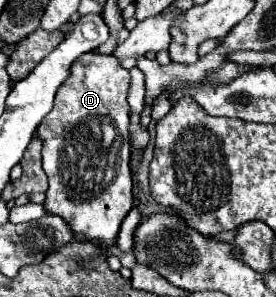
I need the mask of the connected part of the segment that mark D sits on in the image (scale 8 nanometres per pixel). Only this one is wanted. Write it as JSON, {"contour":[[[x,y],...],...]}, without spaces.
{"contour":[[[86,53],[82,57],[78,57],[78,61],[74,61],[74,69],[70,69],[70,77],[66,77],[66,85],[62,85],[62,89],[58,89],[58,97],[54,99],[54,109],[42,119],[42,125],[38,127],[38,135],[44,141],[44,149],[42,149],[42,159],[44,159],[44,171],[48,175],[48,191],[46,191],[46,203],[44,209],[50,215],[58,215],[62,217],[74,235],[84,237],[86,241],[96,241],[98,249],[102,255],[108,255],[108,247],[116,241],[120,225],[124,221],[124,217],[128,215],[128,211],[134,207],[134,197],[132,197],[132,173],[130,173],[130,143],[128,143],[128,125],[130,125],[130,105],[126,101],[128,95],[128,87],[130,87],[130,73],[118,63],[118,59],[114,59],[112,55],[100,55],[100,53]]]}

